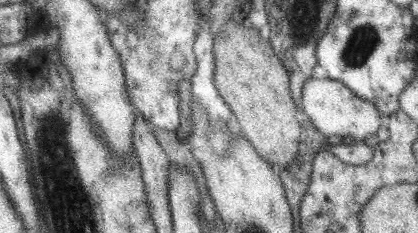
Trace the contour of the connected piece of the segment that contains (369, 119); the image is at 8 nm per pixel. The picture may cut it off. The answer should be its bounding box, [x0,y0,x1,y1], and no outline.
[303,76,386,141]

